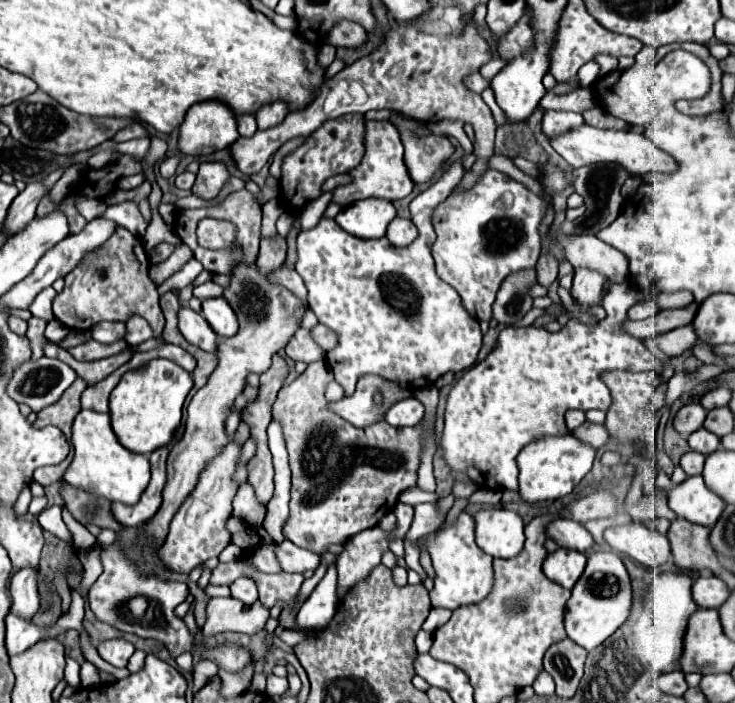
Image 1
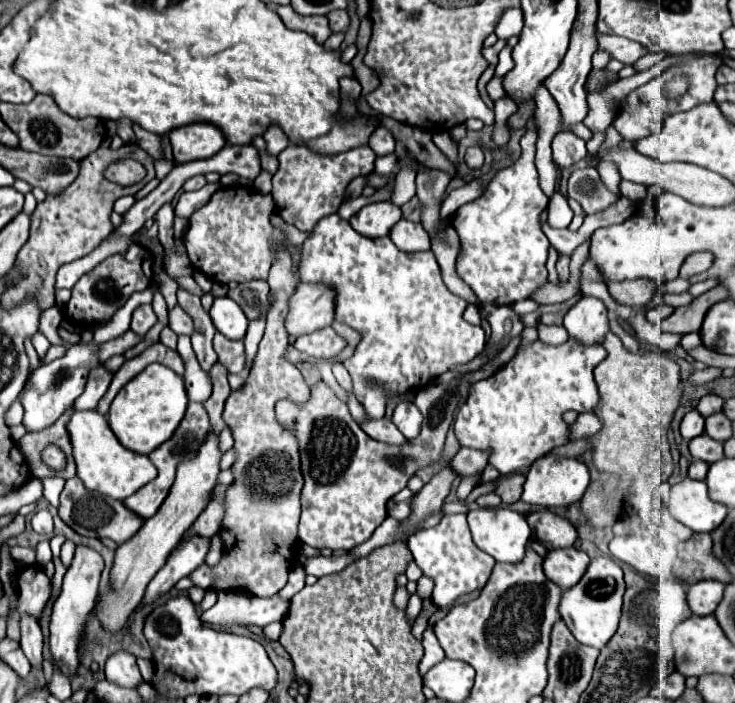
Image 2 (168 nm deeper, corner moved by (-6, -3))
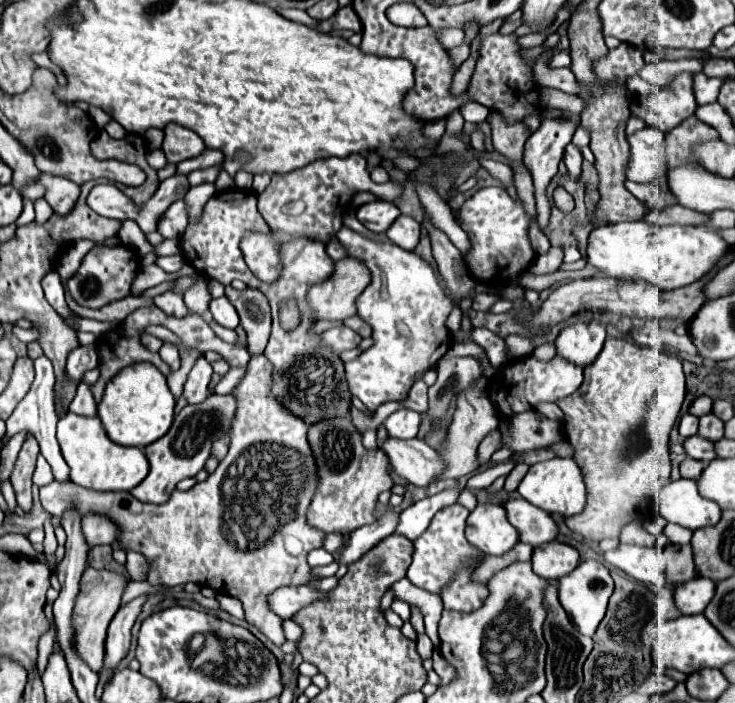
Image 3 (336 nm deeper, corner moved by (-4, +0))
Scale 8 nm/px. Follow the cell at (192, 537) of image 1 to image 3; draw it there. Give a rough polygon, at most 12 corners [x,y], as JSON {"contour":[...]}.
{"contour":[[147,595],[121,607],[105,641],[105,669],[127,655],[131,627]]}

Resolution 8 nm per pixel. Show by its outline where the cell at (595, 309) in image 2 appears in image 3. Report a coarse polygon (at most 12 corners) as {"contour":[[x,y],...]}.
{"contour":[[575,323],[559,333],[559,357],[585,369],[597,359],[605,327]]}

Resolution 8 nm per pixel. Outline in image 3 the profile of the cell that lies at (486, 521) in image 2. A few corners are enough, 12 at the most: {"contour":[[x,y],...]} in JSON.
{"contour":[[505,509],[471,511],[465,537],[485,555],[505,555],[519,543]]}

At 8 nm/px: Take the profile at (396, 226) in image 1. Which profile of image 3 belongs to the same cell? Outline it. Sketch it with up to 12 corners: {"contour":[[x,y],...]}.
{"contour":[[399,215],[387,229],[395,245],[413,251],[419,243],[419,223]]}

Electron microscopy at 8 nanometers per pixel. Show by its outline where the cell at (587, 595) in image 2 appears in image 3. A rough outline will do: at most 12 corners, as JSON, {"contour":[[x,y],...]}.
{"contour":[[583,561],[559,579],[559,603],[589,637],[613,593],[607,567]]}

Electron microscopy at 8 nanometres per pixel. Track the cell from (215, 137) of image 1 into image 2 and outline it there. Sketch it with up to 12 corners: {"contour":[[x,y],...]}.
{"contour":[[209,122],[169,132],[173,158],[203,160],[227,146]]}

